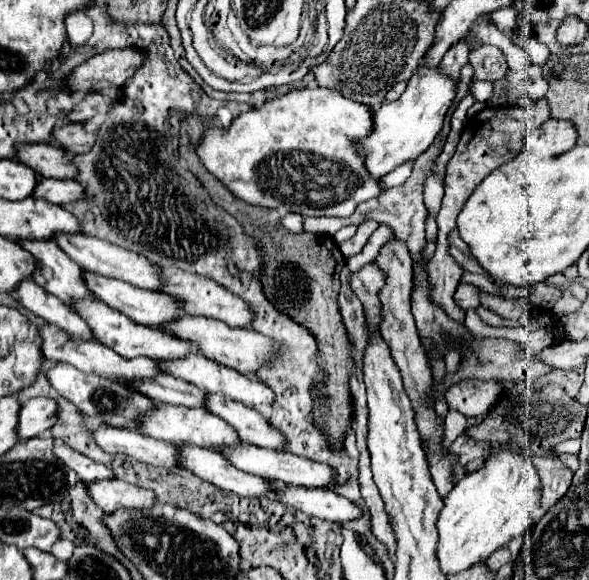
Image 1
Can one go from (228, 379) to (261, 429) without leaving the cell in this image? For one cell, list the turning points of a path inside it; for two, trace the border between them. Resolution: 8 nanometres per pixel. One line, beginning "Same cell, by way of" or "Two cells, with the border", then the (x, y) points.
Two cells, with the border (205, 393), (224, 394), (227, 398), (235, 400), (235, 402), (242, 402), (245, 406), (263, 411)

